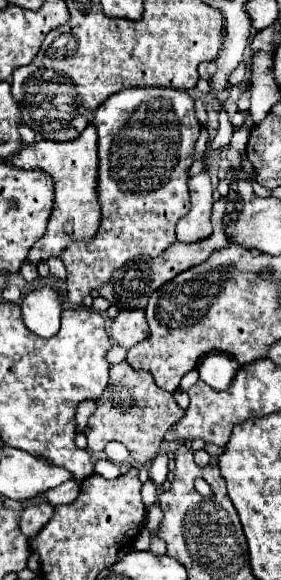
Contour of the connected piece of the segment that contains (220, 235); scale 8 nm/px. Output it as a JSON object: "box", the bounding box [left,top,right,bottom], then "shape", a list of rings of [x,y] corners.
{"box":[92,196,234,310],"shape":[[[227,196],[221,197],[213,204],[212,207],[212,225],[213,232],[210,238],[206,238],[204,242],[192,242],[192,244],[182,244],[182,242],[174,242],[172,248],[164,250],[164,254],[156,256],[156,258],[142,258],[142,260],[128,260],[124,266],[120,266],[112,278],[98,290],[92,292],[92,296],[104,296],[110,304],[118,306],[120,310],[132,310],[132,308],[146,308],[148,298],[154,290],[158,290],[164,282],[172,280],[176,274],[180,274],[182,270],[188,270],[190,266],[196,266],[200,262],[204,262],[212,250],[216,248],[226,248],[234,242],[228,242],[228,234],[224,230],[226,222],[224,222],[224,213],[228,207]]]}

